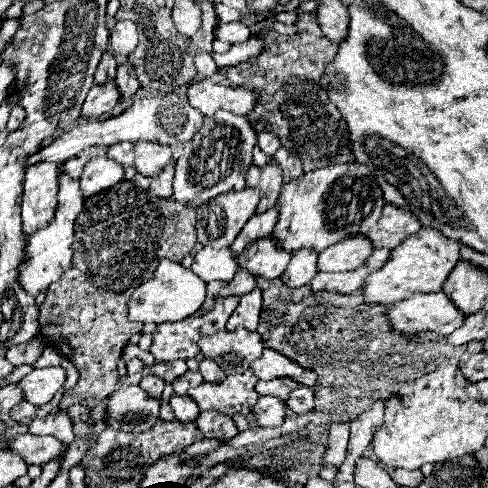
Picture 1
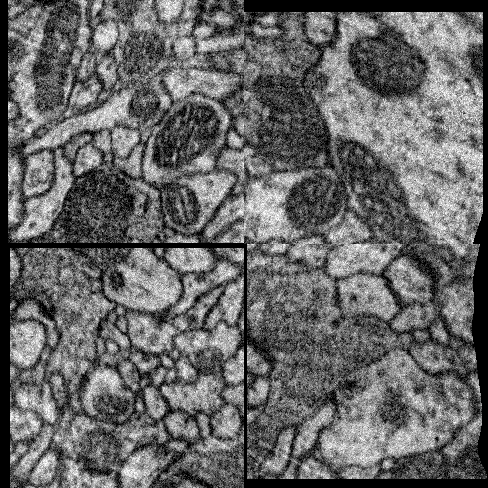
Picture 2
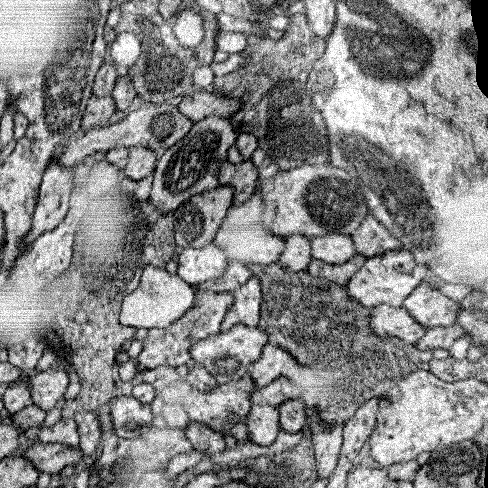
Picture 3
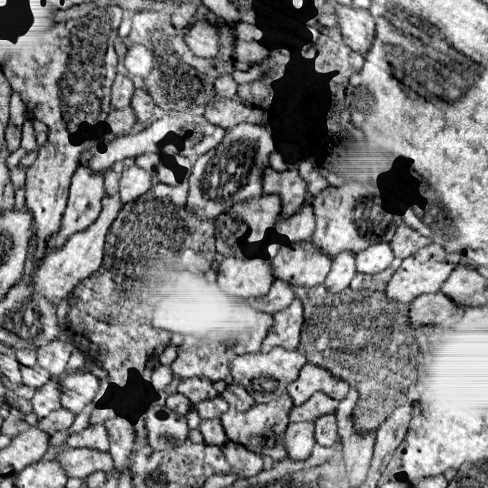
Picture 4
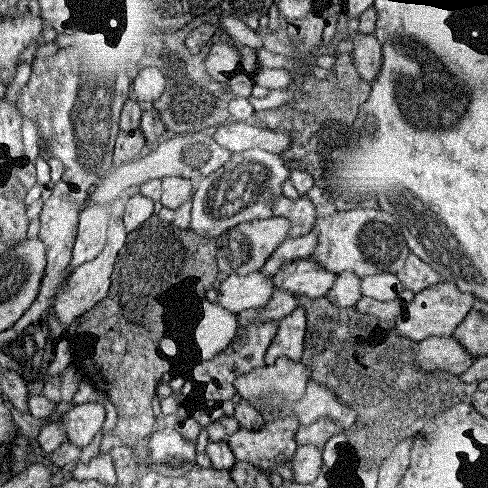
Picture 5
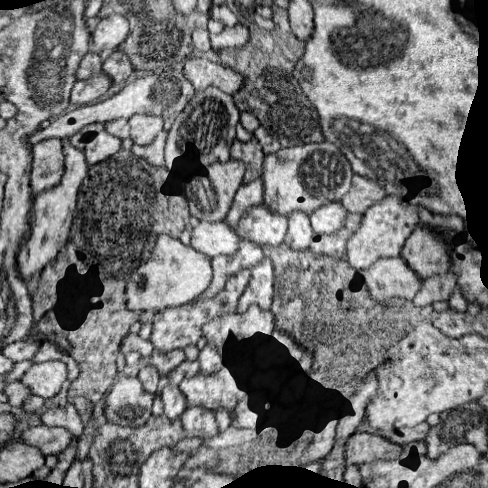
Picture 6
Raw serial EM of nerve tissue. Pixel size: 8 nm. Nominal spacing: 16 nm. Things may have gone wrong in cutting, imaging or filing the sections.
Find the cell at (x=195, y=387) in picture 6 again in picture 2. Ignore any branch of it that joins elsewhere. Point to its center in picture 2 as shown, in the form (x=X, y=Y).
(x=207, y=395)

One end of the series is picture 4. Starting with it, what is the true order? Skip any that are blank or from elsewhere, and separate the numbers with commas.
4, 3, 5, 1, 6, 2

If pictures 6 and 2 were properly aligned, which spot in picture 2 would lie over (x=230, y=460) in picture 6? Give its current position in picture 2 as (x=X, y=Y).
(x=211, y=468)

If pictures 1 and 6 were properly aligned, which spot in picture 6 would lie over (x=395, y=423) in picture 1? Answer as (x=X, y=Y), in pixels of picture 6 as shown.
(x=392, y=387)

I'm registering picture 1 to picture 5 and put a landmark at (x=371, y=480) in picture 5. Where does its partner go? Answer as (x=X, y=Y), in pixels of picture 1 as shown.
(x=344, y=430)

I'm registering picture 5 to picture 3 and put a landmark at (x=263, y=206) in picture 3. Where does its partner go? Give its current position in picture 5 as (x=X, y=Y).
(x=320, y=241)

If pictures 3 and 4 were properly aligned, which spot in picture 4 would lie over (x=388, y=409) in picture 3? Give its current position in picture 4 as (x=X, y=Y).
(x=418, y=418)

